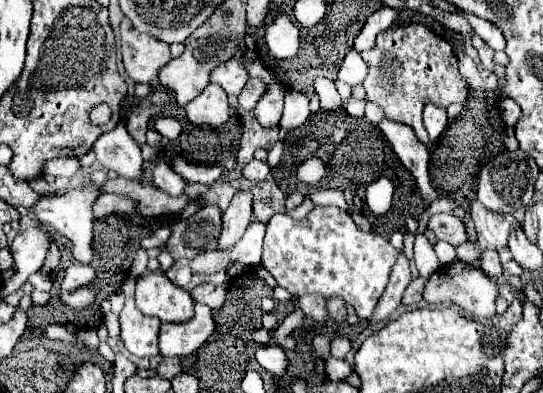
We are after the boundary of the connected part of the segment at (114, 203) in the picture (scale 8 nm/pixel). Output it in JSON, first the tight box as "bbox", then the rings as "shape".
{"bbox":[96,194,138,218],"shape":[[[102,194],[100,200],[96,200],[96,218],[108,216],[108,214],[128,214],[136,210],[138,202],[132,198],[126,198],[122,194]]]}

